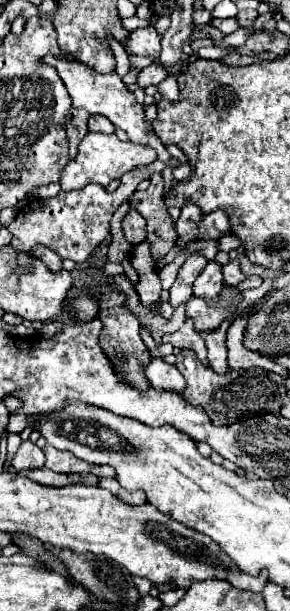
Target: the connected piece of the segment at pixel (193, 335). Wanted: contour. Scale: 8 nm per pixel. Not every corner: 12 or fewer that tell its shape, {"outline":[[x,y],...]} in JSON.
{"outline":[[192,318],[162,340],[174,348],[186,348],[206,360],[202,336],[194,330]]}

